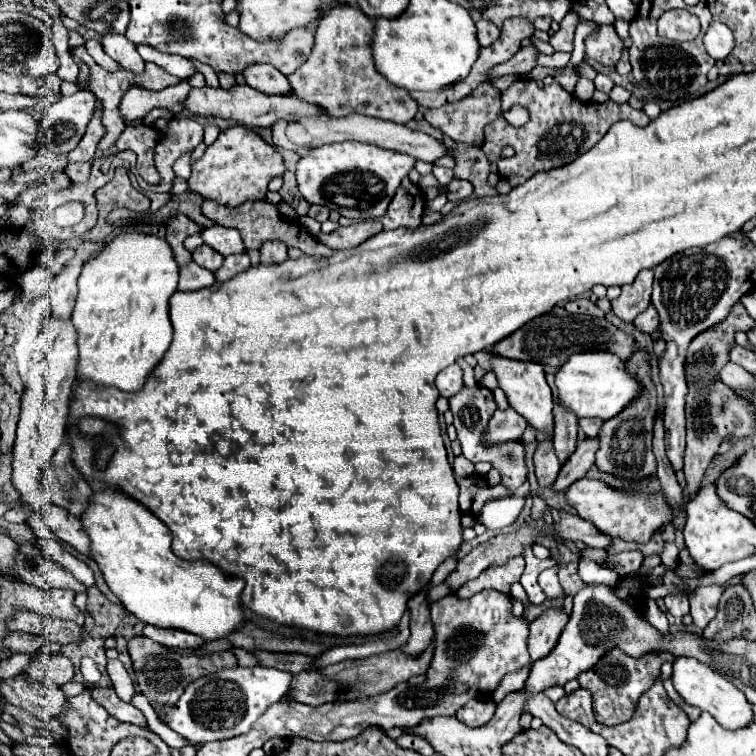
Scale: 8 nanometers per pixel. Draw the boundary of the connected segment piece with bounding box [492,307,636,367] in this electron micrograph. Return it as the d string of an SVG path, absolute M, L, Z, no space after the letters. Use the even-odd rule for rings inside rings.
M554 307L550 313L544 313L528 321L524 327L504 337L502 341L498 341L492 347L492 353L510 357L510 359L536 361L542 365L562 367L570 355L584 353L584 351L612 351L620 357L620 361L628 361L630 355L634 353L634 347L636 347L634 337L614 327L610 321L598 319L592 315L572 315L564 307Z

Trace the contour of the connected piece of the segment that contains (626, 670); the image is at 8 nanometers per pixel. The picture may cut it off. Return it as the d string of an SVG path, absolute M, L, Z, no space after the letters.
M610 649L590 671L580 673L578 683L592 693L596 719L604 725L620 725L632 719L638 699L654 685L660 675L662 663L672 659L674 657L670 653L648 653L642 659L632 659L620 649Z

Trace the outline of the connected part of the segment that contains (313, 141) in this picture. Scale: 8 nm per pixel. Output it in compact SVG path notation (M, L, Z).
M358 113L348 115L348 117L306 117L302 121L278 121L272 127L272 141L274 141L274 145L278 145L282 149L292 149L292 151L296 151L300 147L320 147L320 145L336 143L336 141L360 141L360 143L378 145L382 149L400 151L400 153L412 155L412 157L428 161L428 163L442 157L444 153L450 153L444 147L444 143L436 141L434 137L430 137L426 133L412 131L406 125L398 125L398 123L384 123L380 119L364 117Z

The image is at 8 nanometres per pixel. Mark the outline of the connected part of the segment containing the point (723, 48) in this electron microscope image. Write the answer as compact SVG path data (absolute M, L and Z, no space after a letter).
M712 23L704 33L704 47L712 59L724 61L734 47L734 35L724 23Z

